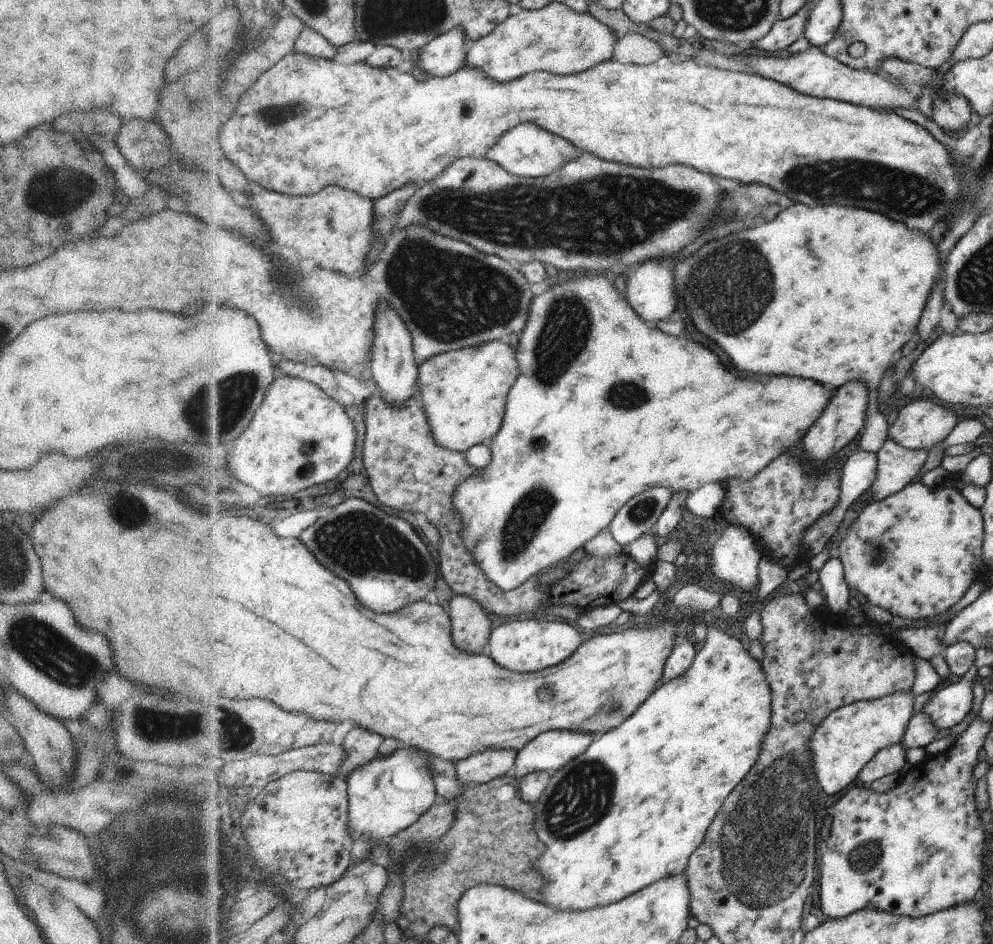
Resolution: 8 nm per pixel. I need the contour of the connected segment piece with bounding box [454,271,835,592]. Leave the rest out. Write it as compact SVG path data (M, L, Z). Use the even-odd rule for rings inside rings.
M602 271L562 274L552 288L541 295L536 295L531 302L530 320L521 332L517 350L521 373L507 398L504 430L500 430L496 438L491 438L490 442L487 442L492 460L487 466L478 468L476 474L468 476L456 488L454 494L454 506L456 512L464 518L463 535L470 536L466 544L468 550L472 552L472 558L476 558L476 566L480 566L484 576L504 592L514 590L532 576L564 561L564 558L569 558L572 553L583 548L588 540L592 540L596 534L604 531L628 501L651 488L658 486L669 488L674 492L691 491L698 490L702 486L723 483L730 478L750 480L758 477L776 458L780 458L778 456L780 452L794 446L798 440L801 443L804 441L804 437L815 428L816 422L827 410L828 398L831 403L832 398L835 397L834 392L804 378L788 378L788 376L740 378L736 372L728 372L722 366L718 355L701 342L694 341L690 337L670 336L661 328L649 327L628 302L627 296L618 291L614 276ZM522 534L524 534L522 540L510 542L514 536L522 536Z

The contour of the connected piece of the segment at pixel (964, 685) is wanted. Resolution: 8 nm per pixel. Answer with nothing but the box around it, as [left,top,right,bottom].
[921,664,977,730]

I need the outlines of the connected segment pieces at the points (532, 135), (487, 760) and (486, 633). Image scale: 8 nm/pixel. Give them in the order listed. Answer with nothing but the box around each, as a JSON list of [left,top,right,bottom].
[[487,122,580,178],[455,750,517,786],[450,594,493,654]]

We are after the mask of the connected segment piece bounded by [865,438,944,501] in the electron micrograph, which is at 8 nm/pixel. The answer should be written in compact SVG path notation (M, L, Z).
M886 438L884 446L876 452L878 462L876 482L872 482L872 486L865 492L870 494L870 500L886 498L910 484L918 476L929 452L941 446L943 442L938 442L926 450L908 450L898 446L892 438Z

